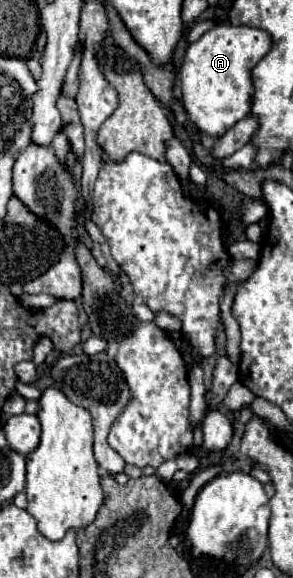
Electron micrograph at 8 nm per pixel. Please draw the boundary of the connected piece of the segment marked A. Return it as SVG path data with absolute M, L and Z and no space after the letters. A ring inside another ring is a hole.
M217 25L187 47L183 65L179 69L183 93L181 101L191 123L201 133L221 137L237 121L249 115L253 97L251 71L269 53L269 49L269 33L253 27L233 25Z

